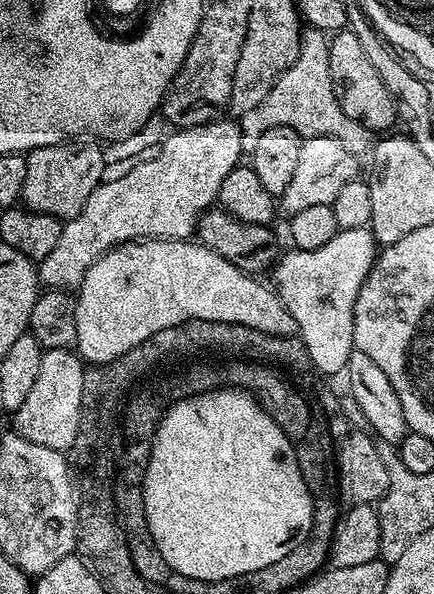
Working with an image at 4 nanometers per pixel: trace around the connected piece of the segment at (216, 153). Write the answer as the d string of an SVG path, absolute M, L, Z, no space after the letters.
M222 119L209 121L205 125L193 125L190 129L178 128L161 145L161 150L154 155L153 161L141 161L133 165L122 177L110 176L91 191L91 199L79 215L61 226L59 243L55 243L55 251L47 255L39 263L39 280L42 286L50 289L76 290L85 272L103 256L108 249L123 245L127 241L138 239L156 239L158 241L180 241L194 236L197 220L201 214L216 202L219 187L223 187L223 179L242 160L241 126L236 120Z

